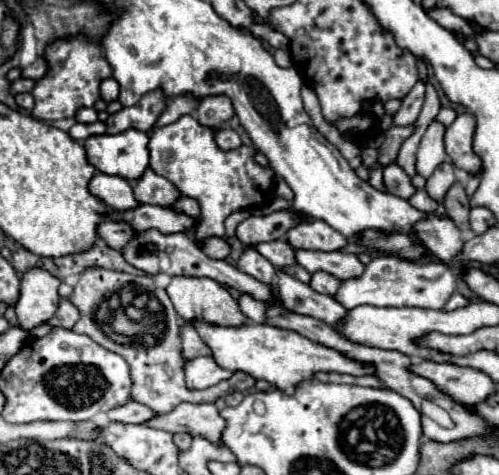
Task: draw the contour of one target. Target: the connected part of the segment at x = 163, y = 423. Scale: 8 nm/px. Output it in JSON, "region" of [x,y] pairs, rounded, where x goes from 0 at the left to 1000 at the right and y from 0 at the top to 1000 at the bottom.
{"region":[[[359,851],[347,867],[319,872],[307,884],[291,888],[291,897],[343,914],[371,909],[383,918],[403,918],[427,931],[431,939],[447,939],[443,914],[455,888],[443,880],[431,851]]]}

